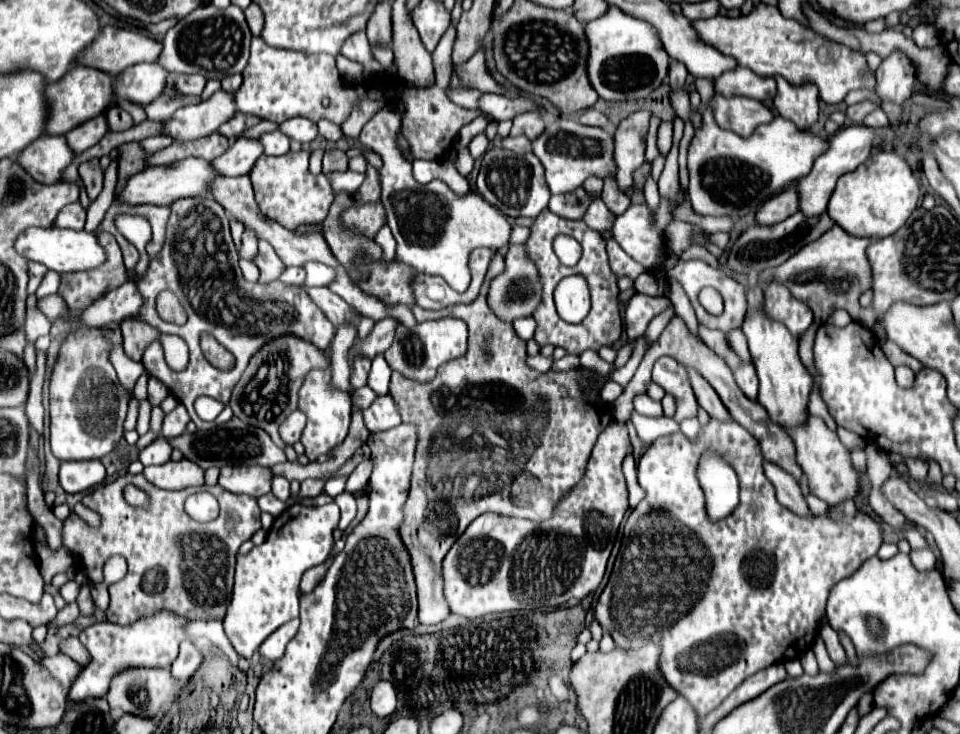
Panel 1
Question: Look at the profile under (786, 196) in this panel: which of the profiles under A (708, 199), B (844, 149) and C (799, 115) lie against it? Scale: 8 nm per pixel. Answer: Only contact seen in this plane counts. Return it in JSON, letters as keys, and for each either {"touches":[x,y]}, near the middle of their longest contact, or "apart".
{"A":{"touches":[772,196]},"B":{"touches":[797,197]},"C":"apart"}

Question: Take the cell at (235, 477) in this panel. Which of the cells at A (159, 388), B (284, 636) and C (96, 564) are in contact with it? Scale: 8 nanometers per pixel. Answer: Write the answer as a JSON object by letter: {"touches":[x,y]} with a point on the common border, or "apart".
{"A":"apart","B":"apart","C":{"touches":[235,493]}}

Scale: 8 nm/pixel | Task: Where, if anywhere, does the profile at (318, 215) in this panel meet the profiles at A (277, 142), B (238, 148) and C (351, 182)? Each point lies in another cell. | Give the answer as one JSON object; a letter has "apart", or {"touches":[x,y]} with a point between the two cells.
{"A":{"touches":[276,155]},"B":{"touches":[255,162]},"C":{"touches":[331,185]}}

